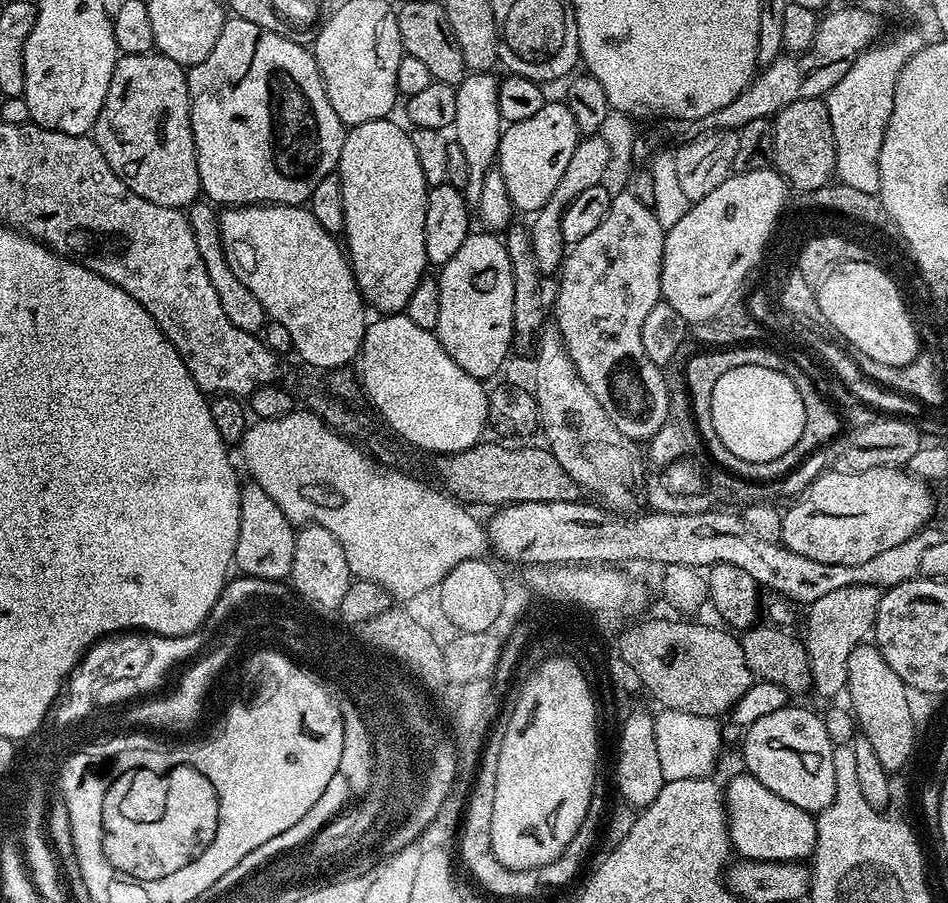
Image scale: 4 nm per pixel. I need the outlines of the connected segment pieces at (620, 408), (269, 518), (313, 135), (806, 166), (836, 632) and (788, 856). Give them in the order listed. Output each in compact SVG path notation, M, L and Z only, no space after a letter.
M630 190L615 193L602 222L598 222L597 228L586 234L582 242L571 245L565 255L559 273L560 289L556 292L554 327L560 331L570 362L574 362L582 382L590 386L594 398L602 402L602 410L610 414L610 422L614 422L626 438L637 442L651 441L660 427L670 420L668 407L672 404L672 396L664 381L665 373L646 358L646 349L642 347L642 322L646 322L646 314L650 314L652 307L662 298L660 283L665 235L665 228L649 205L638 202Z
M248 482L240 489L240 525L236 543L235 567L245 576L288 578L292 575L294 542L297 529L278 510L278 502L254 482Z
M228 18L224 21L222 34L218 34L218 42L214 42L214 50L210 50L210 54L202 62L191 65L187 69L187 74L188 93L192 103L192 133L196 143L200 186L203 195L213 205L299 204L304 206L311 201L314 186L318 186L318 182L322 182L322 178L333 175L337 171L346 135L346 125L338 118L338 114L334 114L334 106L330 106L330 98L324 89L324 80L316 65L316 57L305 45L294 42L288 35L279 36L270 30L260 28L254 22Z
M823 99L790 102L790 106L776 113L772 128L771 163L795 191L797 188L802 194L809 194L833 183L836 176L834 126L830 126L830 110Z
M857 584L832 590L808 606L804 645L810 658L811 689L820 699L834 698L847 689L849 656L873 631L881 595L872 585Z
M741 774L729 782L724 792L728 814L728 837L745 860L795 860L804 862L816 851L816 821L813 813L802 810L786 798L778 798L762 782Z

